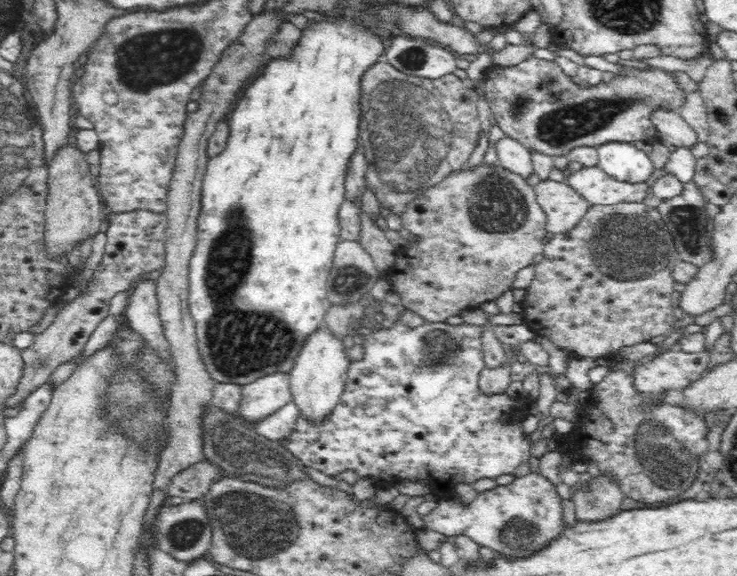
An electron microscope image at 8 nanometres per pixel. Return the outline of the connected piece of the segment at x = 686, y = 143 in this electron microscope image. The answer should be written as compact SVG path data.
M656 110L652 118L658 132L658 140L664 144L688 150L698 144L697 133L683 120L678 111Z

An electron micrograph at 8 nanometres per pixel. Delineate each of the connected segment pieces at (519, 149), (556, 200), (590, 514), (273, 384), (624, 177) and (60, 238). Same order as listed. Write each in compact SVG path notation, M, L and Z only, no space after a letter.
M505 137L494 142L498 164L525 179L533 173L530 150L512 138Z
M548 178L534 185L533 190L546 217L545 229L552 234L564 234L578 226L589 209L589 202L567 182Z
M601 473L582 487L576 487L570 501L574 504L577 520L596 521L614 516L626 497L621 486L617 476Z
M275 372L261 376L242 386L241 395L242 404L237 414L250 422L260 421L293 400L290 373Z
M609 142L601 144L597 149L597 166L620 181L646 181L655 169L651 157L632 143Z
M75 143L62 148L58 156L47 166L47 196L43 212L43 252L49 260L60 260L72 256L72 252L100 232L103 216L100 195L86 162L85 153Z

